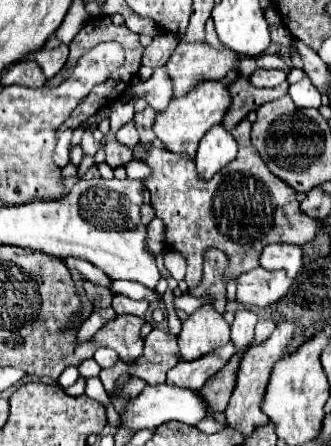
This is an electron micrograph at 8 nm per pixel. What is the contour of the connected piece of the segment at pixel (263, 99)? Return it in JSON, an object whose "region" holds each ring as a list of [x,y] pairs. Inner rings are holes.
{"region":[[[238,75],[238,79],[228,85],[228,91],[232,95],[232,105],[222,119],[222,127],[226,127],[226,131],[232,131],[250,111],[258,109],[262,103],[268,103],[286,95],[288,83],[284,81],[282,85],[272,87],[272,89],[258,89],[248,79]]]}

